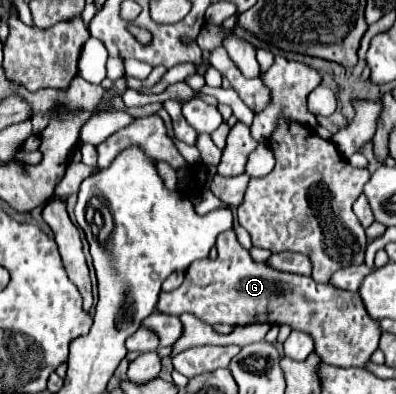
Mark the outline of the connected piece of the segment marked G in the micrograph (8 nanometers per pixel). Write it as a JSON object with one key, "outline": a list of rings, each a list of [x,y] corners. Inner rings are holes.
{"outline":[[[227,230],[217,236],[217,258],[215,260],[197,260],[185,272],[185,280],[179,288],[171,292],[161,292],[157,310],[163,314],[181,316],[183,312],[193,314],[201,322],[215,326],[215,324],[253,324],[253,322],[267,322],[267,324],[287,324],[293,330],[301,330],[309,334],[315,342],[315,352],[321,356],[325,364],[343,366],[343,368],[363,368],[371,360],[371,354],[377,350],[379,344],[379,324],[369,318],[361,298],[357,292],[337,290],[329,284],[319,284],[311,276],[291,274],[275,270],[267,266],[267,262],[255,262],[239,242],[233,230]]]}

